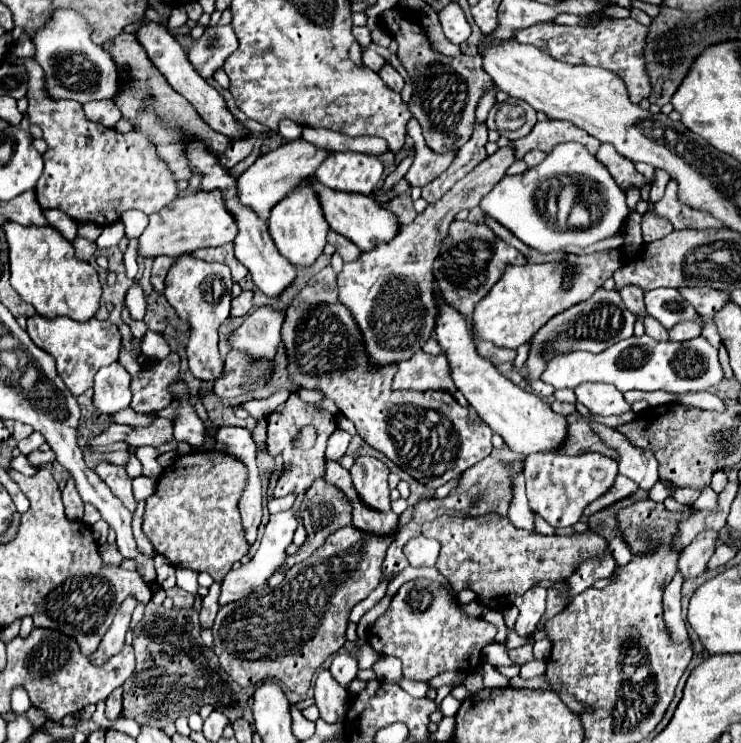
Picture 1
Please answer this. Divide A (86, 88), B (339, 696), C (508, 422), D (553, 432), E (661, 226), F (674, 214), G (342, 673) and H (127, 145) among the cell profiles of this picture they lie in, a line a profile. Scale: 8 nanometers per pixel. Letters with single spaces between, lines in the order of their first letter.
A
B
C D
E
F
G
H

